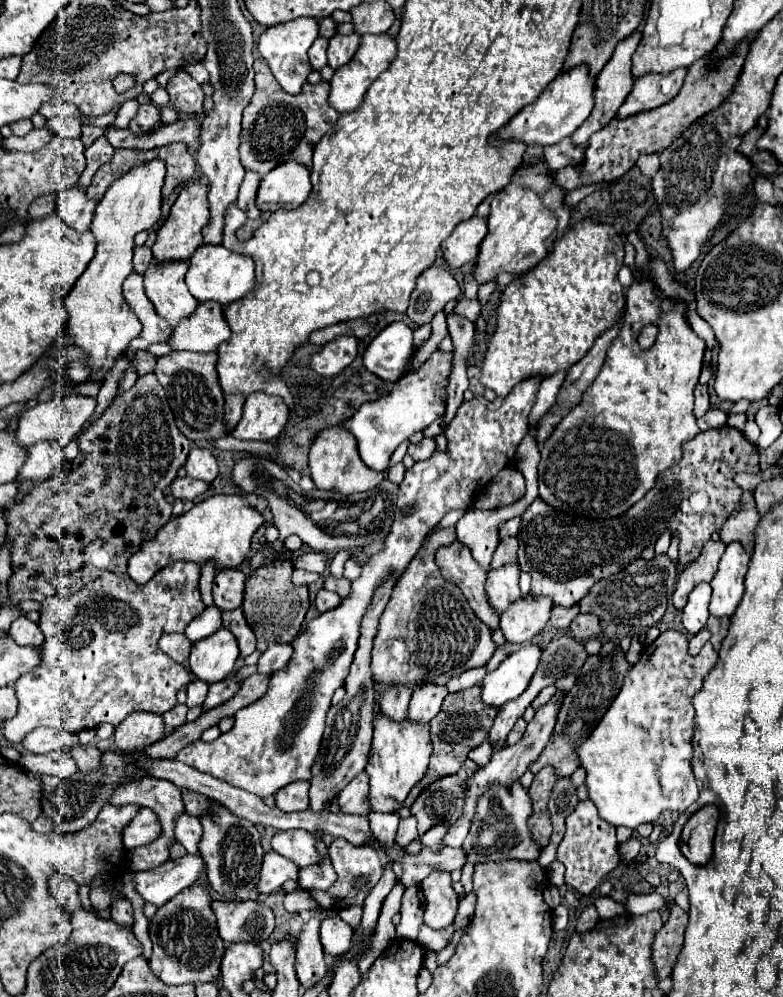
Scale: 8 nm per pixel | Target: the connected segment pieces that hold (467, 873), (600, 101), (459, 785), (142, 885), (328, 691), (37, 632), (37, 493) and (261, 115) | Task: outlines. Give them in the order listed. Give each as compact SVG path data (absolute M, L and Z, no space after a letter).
M467 863L462 868L461 884L465 886L465 894L469 894L473 890L472 877L475 871L475 864Z
M635 32L635 34L631 34L629 38L625 38L621 44L617 44L617 48L615 48L615 52L613 52L613 60L609 60L609 64L605 64L605 68L599 72L599 76L597 76L597 80L595 80L595 90L593 90L595 104L593 104L591 116L571 134L571 142L573 142L575 146L587 144L587 140L591 138L591 134L595 134L595 132L601 130L605 124L609 124L609 122L615 118L615 114L617 114L619 106L623 104L623 100L627 98L627 94L631 92L631 88L633 88L633 80L631 80L631 56L633 56L633 52L635 52L639 40L641 40L641 34Z
M465 760L465 764L455 774L435 780L419 794L419 798L411 806L411 814L419 822L419 834L425 834L439 822L453 824L461 816L463 784L475 770L477 764L473 760Z
M185 854L183 858L169 860L147 872L133 872L137 892L155 906L167 904L181 890L193 886L205 872L205 862L199 854Z
M535 374L519 382L505 398L497 396L491 402L483 396L475 396L461 404L457 416L445 428L447 450L435 450L429 460L415 462L405 472L393 524L381 540L383 550L363 564L361 576L351 582L349 596L341 598L337 608L319 614L307 624L305 632L293 642L293 660L273 674L269 690L261 700L235 714L235 724L229 732L213 742L195 740L187 744L175 756L177 760L259 798L275 794L289 782L309 780L311 766L321 746L325 714L331 706L333 692L349 674L353 652L361 636L361 620L373 600L373 590L387 578L399 578L421 548L427 532L433 530L449 510L473 506L481 488L485 488L501 468L513 462L515 450L527 434L527 418L537 402L541 382L543 376Z
M19 616L19 618L11 624L9 636L11 636L17 644L43 644L43 640L45 640L41 628L39 628L35 622L31 622L29 618L25 618L25 616Z
M145 374L145 376L139 376L137 384L123 392L121 396L115 398L115 402L103 412L103 416L99 420L93 422L91 428L85 430L85 434L79 436L79 448L85 452L85 458L83 462L75 468L75 470L69 470L69 472L59 472L57 476L53 476L51 480L47 480L45 484L41 484L37 490L33 490L29 496L25 496L19 504L11 506L5 510L5 520L7 520L7 536L11 540L11 560L13 560L13 574L9 578L9 594L11 594L11 600L13 604L15 602L21 602L21 600L45 600L49 596L71 596L73 592L77 592L79 588L83 588L89 580L101 576L105 570L109 572L125 572L127 570L127 560L133 552L137 552L139 544L153 538L155 532L171 520L171 504L167 504L165 500L165 490L169 488L171 480L177 476L177 470L185 464L185 458L191 450L191 442L185 438L185 434L181 434L181 430L175 426L175 418L173 418L173 412L167 404L167 398L165 398L165 390L161 388L159 380L155 374Z
M255 60L255 94L251 98L251 104L243 112L243 130L241 130L241 164L243 168L257 172L259 176L265 176L271 168L295 160L299 164L305 164L311 168L311 156L315 144L333 128L339 114L329 108L327 96L329 96L329 82L319 84L305 84L301 94L291 96L285 94L283 88L273 78L271 70L267 68L265 60Z

